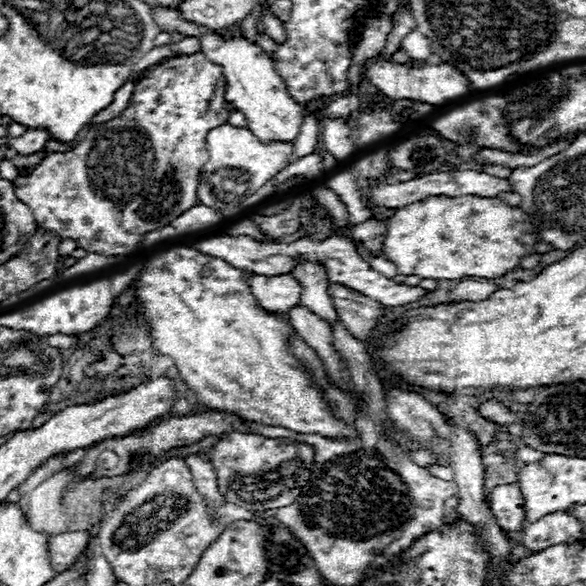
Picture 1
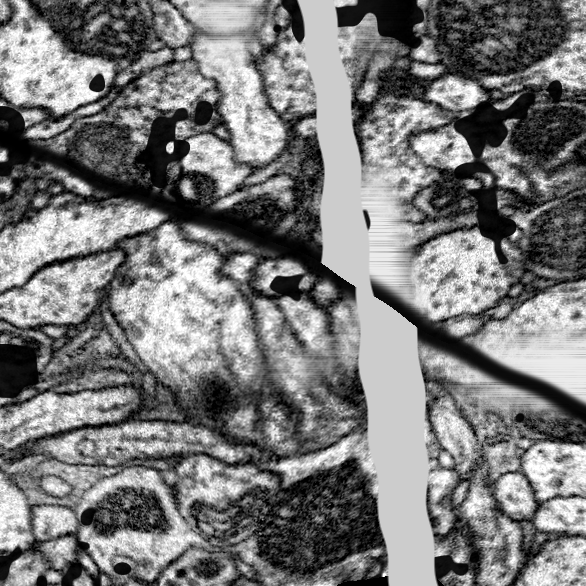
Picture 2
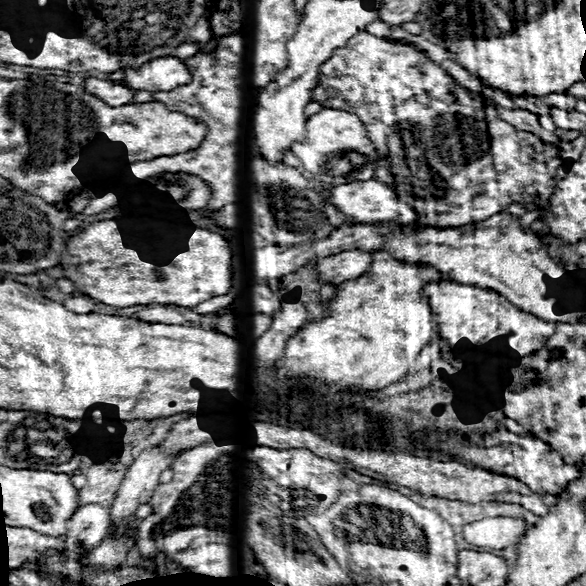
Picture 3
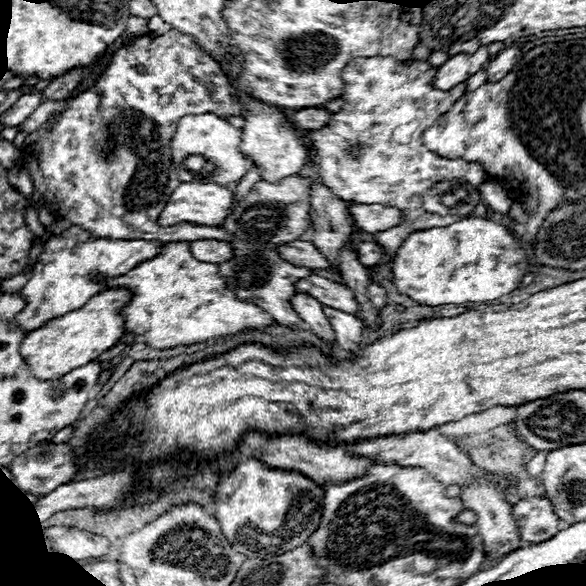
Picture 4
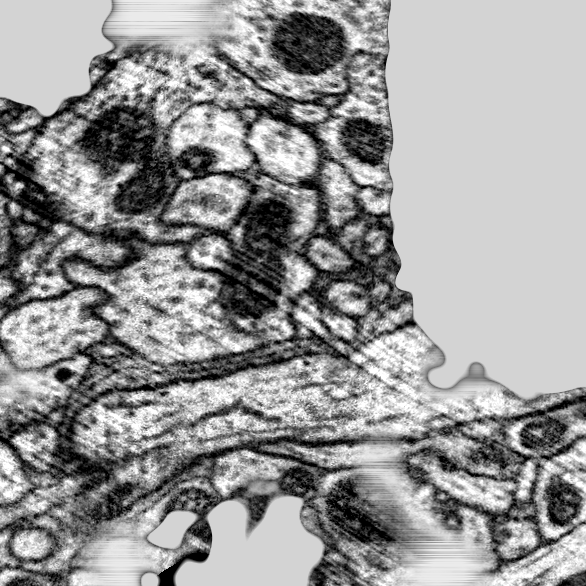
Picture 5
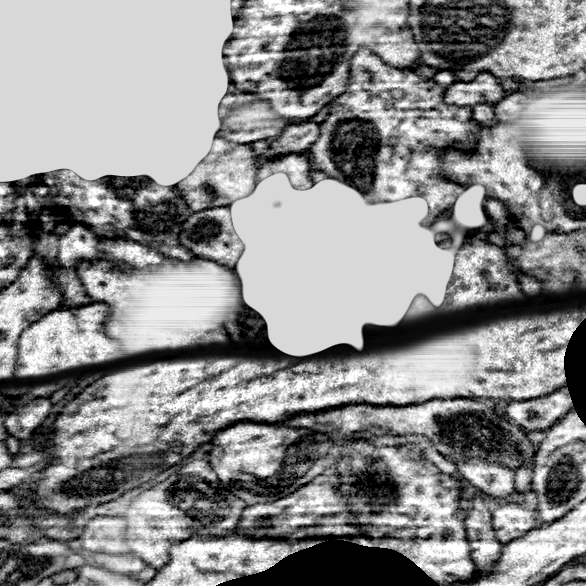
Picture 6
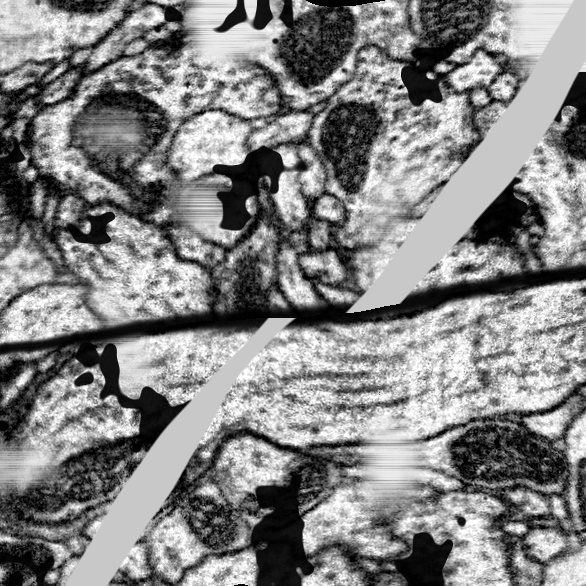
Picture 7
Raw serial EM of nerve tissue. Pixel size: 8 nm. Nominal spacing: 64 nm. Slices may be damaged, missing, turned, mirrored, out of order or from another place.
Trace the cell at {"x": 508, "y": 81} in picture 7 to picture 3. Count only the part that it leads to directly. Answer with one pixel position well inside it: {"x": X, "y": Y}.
{"x": 112, "y": 94}

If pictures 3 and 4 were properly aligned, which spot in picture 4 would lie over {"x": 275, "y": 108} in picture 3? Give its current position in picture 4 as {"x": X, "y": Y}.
{"x": 271, "y": 118}

